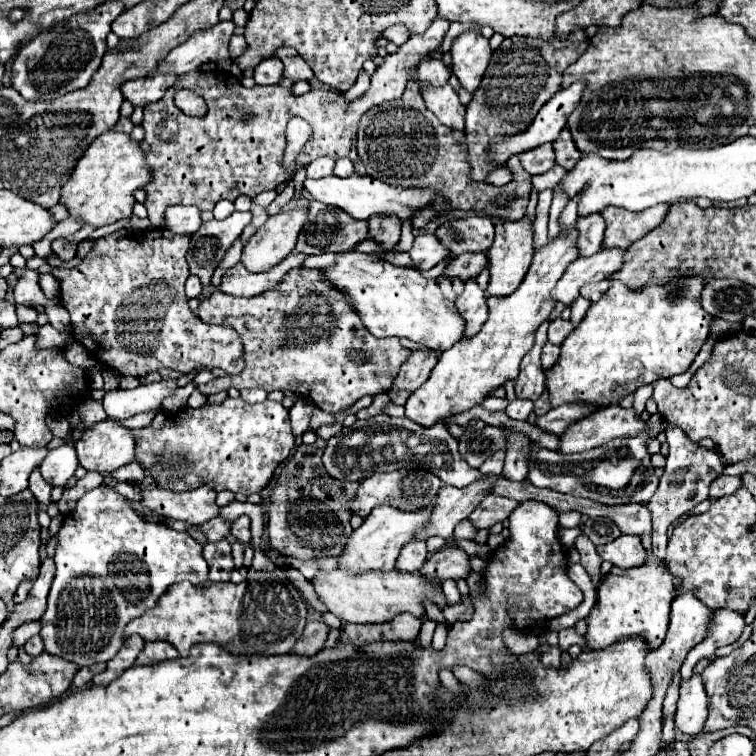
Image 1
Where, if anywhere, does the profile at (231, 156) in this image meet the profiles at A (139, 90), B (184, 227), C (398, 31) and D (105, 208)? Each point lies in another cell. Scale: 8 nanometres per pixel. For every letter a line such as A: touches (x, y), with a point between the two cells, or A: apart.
A: touches (163, 95)
B: touches (179, 204)
C: touches (405, 41)
D: touches (146, 165)

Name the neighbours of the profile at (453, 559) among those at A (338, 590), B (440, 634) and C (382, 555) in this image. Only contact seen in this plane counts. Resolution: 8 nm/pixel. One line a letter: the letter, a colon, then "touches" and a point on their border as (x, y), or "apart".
A: touches (428, 576)
B: apart
C: apart

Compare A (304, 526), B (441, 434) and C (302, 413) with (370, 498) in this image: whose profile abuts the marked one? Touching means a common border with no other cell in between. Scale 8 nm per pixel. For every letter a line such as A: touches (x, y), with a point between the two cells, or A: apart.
A: touches (351, 499)
B: touches (407, 468)
C: apart

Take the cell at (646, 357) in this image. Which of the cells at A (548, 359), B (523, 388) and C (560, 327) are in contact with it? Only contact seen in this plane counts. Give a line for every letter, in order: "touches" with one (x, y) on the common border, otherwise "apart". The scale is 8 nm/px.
A: touches (555, 361)
B: touches (544, 379)
C: touches (566, 336)

